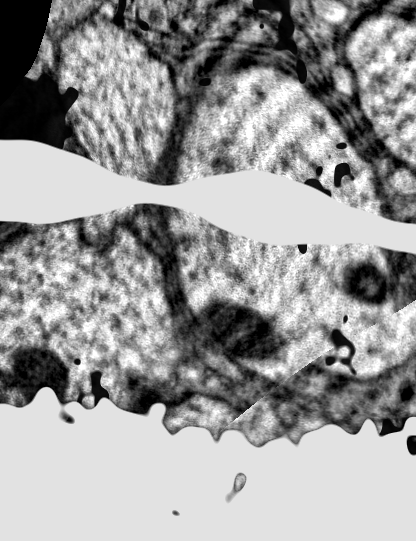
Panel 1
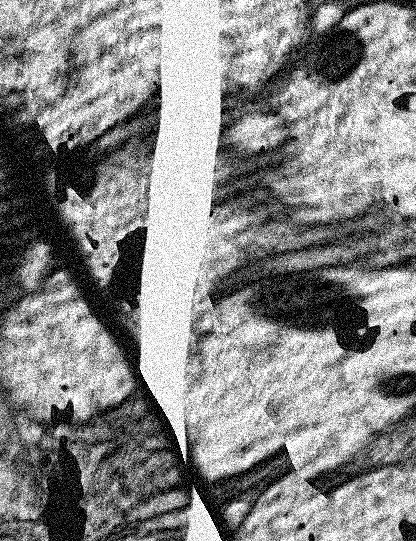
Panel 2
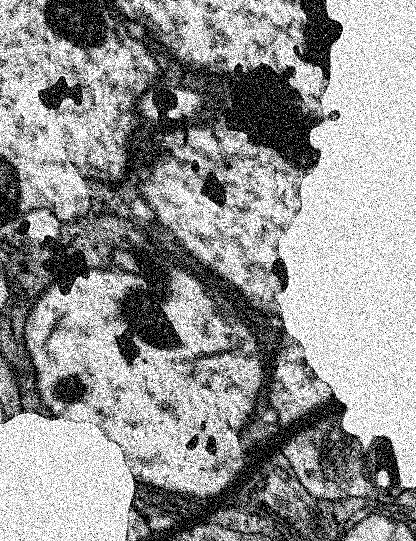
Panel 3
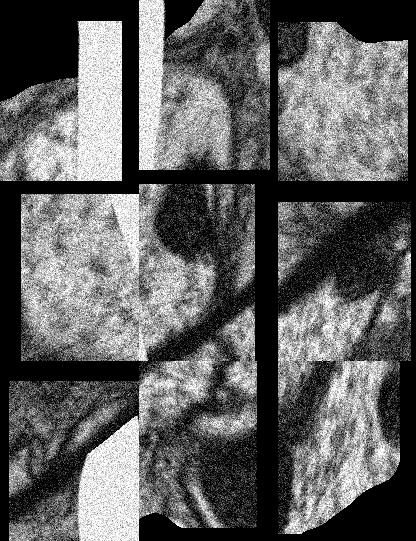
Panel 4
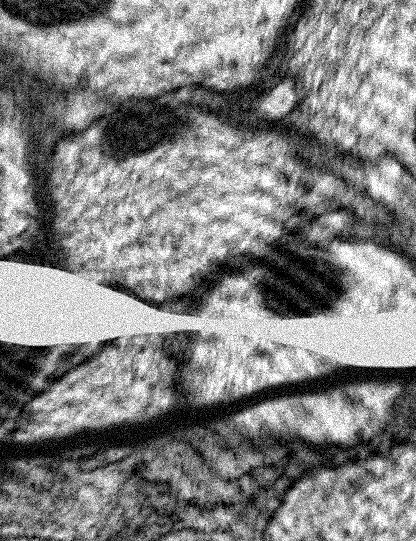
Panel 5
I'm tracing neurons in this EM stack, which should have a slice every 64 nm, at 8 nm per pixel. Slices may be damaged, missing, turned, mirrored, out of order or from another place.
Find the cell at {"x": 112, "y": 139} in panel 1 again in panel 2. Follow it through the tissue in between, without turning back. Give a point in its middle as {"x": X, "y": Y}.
{"x": 82, "y": 338}

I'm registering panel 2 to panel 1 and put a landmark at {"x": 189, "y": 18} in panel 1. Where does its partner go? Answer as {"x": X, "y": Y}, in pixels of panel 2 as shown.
{"x": 112, "y": 469}

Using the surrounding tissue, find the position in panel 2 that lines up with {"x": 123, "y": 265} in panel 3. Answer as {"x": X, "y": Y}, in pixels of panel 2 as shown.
{"x": 357, "y": 258}

